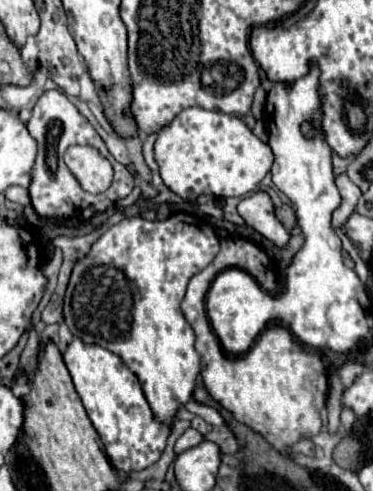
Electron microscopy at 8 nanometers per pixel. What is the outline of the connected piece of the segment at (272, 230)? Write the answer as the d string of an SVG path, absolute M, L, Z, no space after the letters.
M257 191L255 195L245 197L239 203L239 215L245 219L245 223L249 227L259 231L263 237L273 241L277 247L285 247L287 245L289 233L279 223L279 219L275 217L275 209L273 209L273 203L271 203L267 193Z

